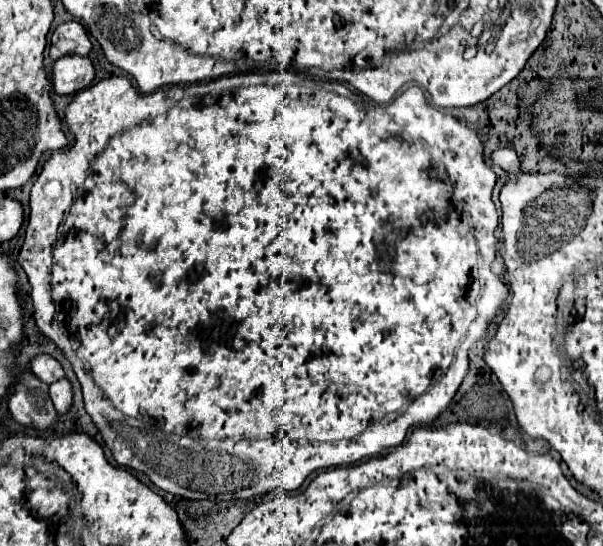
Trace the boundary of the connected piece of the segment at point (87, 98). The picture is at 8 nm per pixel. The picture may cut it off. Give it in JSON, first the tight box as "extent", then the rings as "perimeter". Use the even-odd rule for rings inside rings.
{"extent":[17,70,509,500],"perimeter":[[[283,70],[283,72],[272,71],[263,73],[241,73],[223,76],[223,78],[217,78],[217,80],[211,80],[207,84],[191,84],[191,86],[171,86],[167,90],[159,90],[159,92],[153,92],[153,94],[139,94],[131,82],[127,78],[119,78],[119,76],[111,76],[111,78],[105,78],[101,80],[99,84],[95,86],[89,86],[85,90],[81,90],[79,94],[75,94],[73,102],[67,106],[65,110],[65,118],[67,118],[67,126],[69,126],[69,134],[73,136],[73,144],[65,150],[59,150],[55,154],[49,156],[49,160],[43,164],[43,170],[37,178],[37,182],[33,184],[31,188],[31,216],[29,216],[29,226],[27,226],[27,236],[25,236],[25,242],[23,242],[23,248],[17,256],[19,264],[23,266],[23,270],[27,272],[29,276],[29,282],[33,286],[33,292],[31,292],[31,298],[33,298],[33,306],[35,306],[35,322],[39,326],[39,330],[49,336],[57,348],[65,354],[65,358],[71,362],[79,382],[81,382],[81,388],[83,388],[83,398],[85,398],[85,408],[89,412],[89,416],[93,418],[95,426],[99,428],[105,444],[111,448],[113,452],[113,458],[119,466],[123,468],[131,468],[131,470],[137,470],[137,472],[143,472],[157,488],[165,490],[165,492],[171,492],[171,494],[177,494],[181,498],[189,498],[189,500],[205,500],[205,498],[213,498],[217,494],[231,494],[235,496],[237,500],[247,500],[247,498],[253,498],[253,496],[263,496],[267,492],[273,492],[273,490],[281,490],[281,492],[293,492],[297,488],[301,488],[301,484],[305,482],[305,478],[317,470],[323,470],[323,468],[333,468],[333,466],[347,466],[347,464],[355,464],[363,458],[369,458],[369,456],[377,456],[381,454],[383,450],[389,450],[389,448],[395,448],[399,446],[405,436],[407,436],[407,430],[415,424],[429,424],[433,422],[447,406],[449,402],[453,400],[459,384],[463,382],[465,374],[467,374],[467,366],[469,366],[469,358],[467,358],[467,352],[469,348],[485,336],[487,332],[487,326],[489,322],[495,318],[495,314],[503,308],[507,296],[509,296],[509,290],[505,288],[503,282],[499,282],[499,278],[491,272],[491,262],[495,260],[495,254],[497,254],[497,238],[495,238],[495,228],[499,226],[499,216],[495,212],[495,204],[491,200],[491,192],[493,192],[493,186],[495,186],[495,172],[491,170],[491,166],[487,164],[485,160],[485,154],[483,154],[483,142],[479,140],[477,132],[465,124],[461,124],[457,118],[441,112],[435,108],[431,108],[427,102],[425,102],[425,96],[423,92],[417,88],[417,86],[411,86],[407,88],[401,96],[397,96],[391,104],[387,106],[379,106],[379,104],[365,104],[361,100],[355,100],[352,93],[342,84],[337,82],[328,82],[324,84],[323,82],[312,82],[308,79],[308,76],[300,74],[294,71],[289,72],[289,70]],[[55,246],[53,250],[53,278],[51,278],[51,248]],[[55,318],[57,318],[57,324],[59,328],[69,336],[59,336],[59,332],[55,332]]]}

